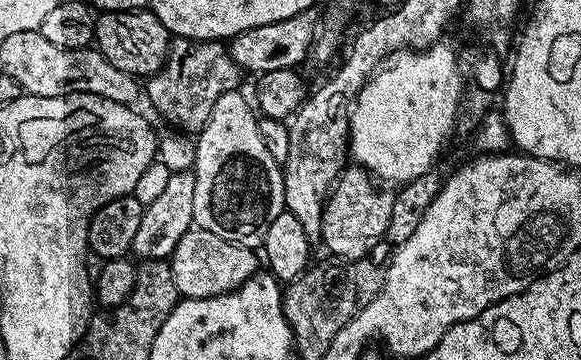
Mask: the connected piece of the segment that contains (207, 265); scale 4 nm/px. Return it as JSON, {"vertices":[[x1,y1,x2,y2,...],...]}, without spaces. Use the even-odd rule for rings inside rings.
{"vertices":[[197,227,190,228,182,236,168,260,172,279,176,279,176,287,183,298,215,297,221,293,233,293,260,269,260,257,255,250,225,241,220,239,220,235,212,235,212,231]]}

